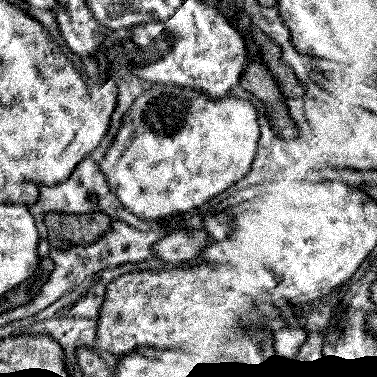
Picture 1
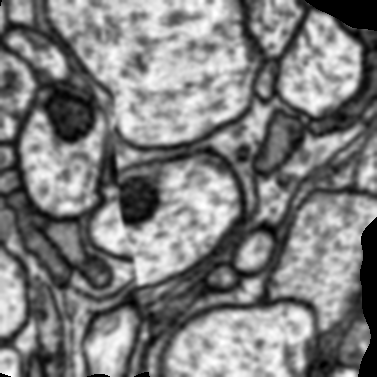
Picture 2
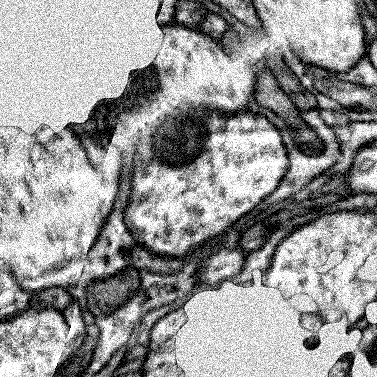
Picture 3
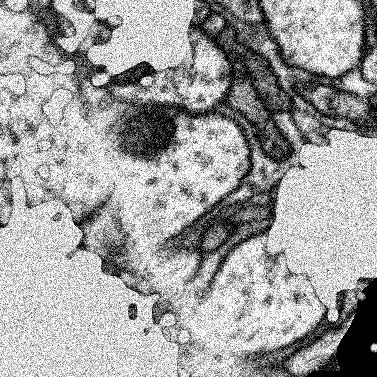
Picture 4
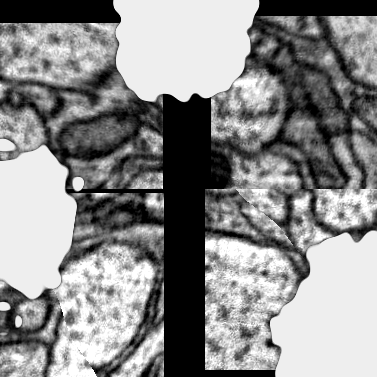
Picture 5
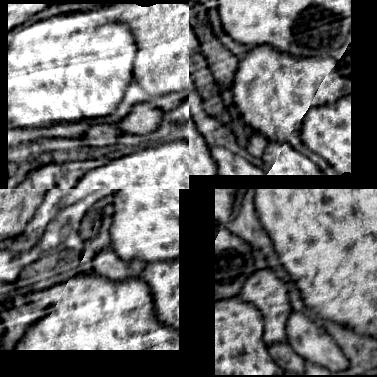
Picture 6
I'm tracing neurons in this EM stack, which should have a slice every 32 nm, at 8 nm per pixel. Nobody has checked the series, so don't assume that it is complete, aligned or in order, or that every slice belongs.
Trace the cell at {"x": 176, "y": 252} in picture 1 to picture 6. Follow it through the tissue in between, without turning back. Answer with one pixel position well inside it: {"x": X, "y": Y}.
{"x": 141, "y": 120}

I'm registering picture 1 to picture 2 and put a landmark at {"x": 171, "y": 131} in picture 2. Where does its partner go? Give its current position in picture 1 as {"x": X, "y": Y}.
{"x": 95, "y": 124}

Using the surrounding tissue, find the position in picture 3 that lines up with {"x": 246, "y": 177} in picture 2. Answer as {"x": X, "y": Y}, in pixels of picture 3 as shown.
{"x": 142, "y": 259}

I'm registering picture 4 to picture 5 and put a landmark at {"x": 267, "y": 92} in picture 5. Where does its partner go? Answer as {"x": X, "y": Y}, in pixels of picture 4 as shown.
{"x": 216, "y": 63}

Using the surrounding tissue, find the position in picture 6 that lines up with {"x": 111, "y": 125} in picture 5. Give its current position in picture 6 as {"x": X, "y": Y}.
{"x": 39, "y": 282}

